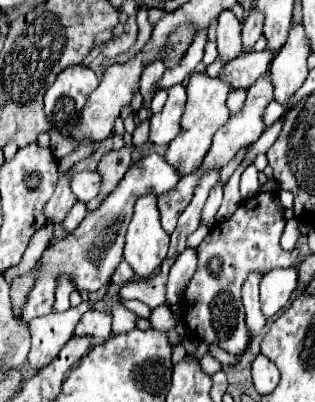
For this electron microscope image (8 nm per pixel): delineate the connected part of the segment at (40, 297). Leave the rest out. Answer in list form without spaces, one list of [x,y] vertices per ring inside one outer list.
[[[148,154],[140,158],[138,162],[130,164],[126,176],[120,180],[120,184],[106,196],[106,200],[96,208],[88,210],[82,224],[74,230],[68,232],[64,238],[54,238],[52,244],[44,250],[36,282],[32,290],[26,296],[24,306],[20,308],[22,320],[30,322],[36,316],[46,316],[52,312],[54,304],[54,294],[60,276],[66,276],[80,292],[96,292],[104,284],[112,280],[114,270],[122,262],[122,250],[124,250],[124,238],[126,230],[130,224],[130,218],[134,214],[134,204],[140,196],[144,194],[164,194],[176,186],[180,176],[164,162],[164,156],[160,154]]]

